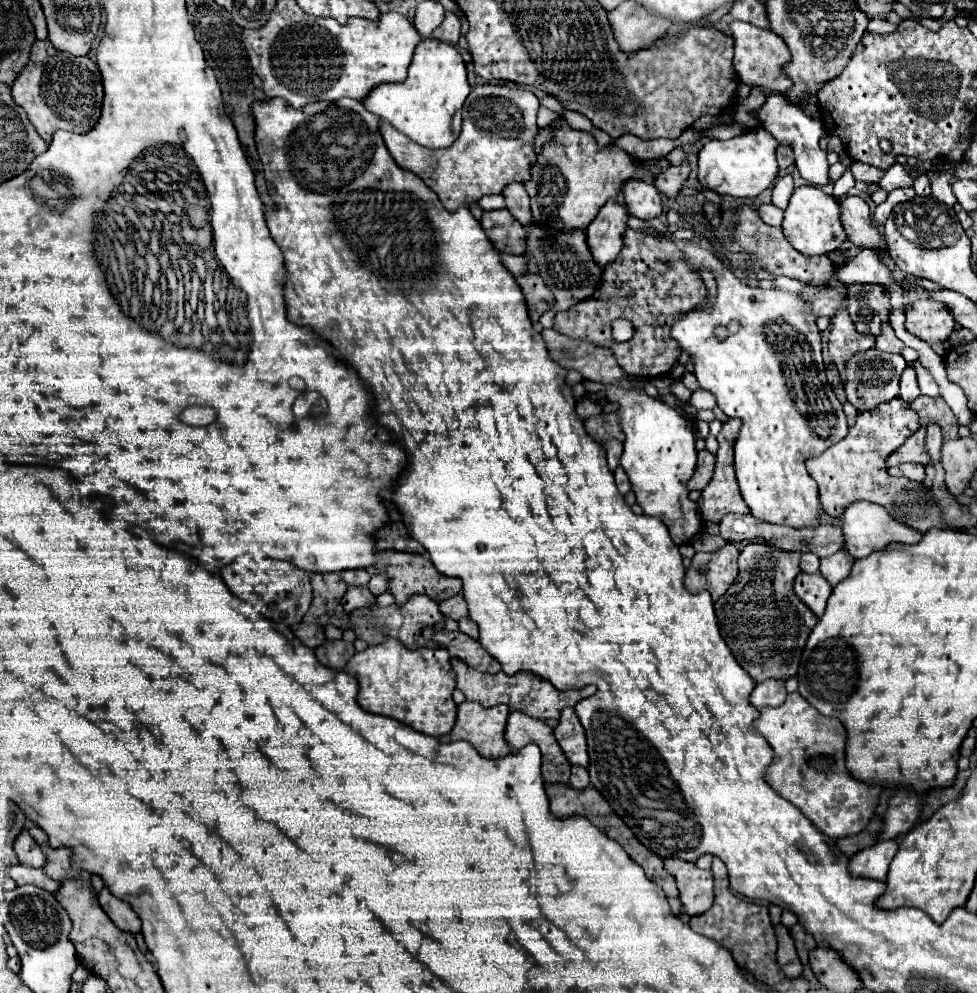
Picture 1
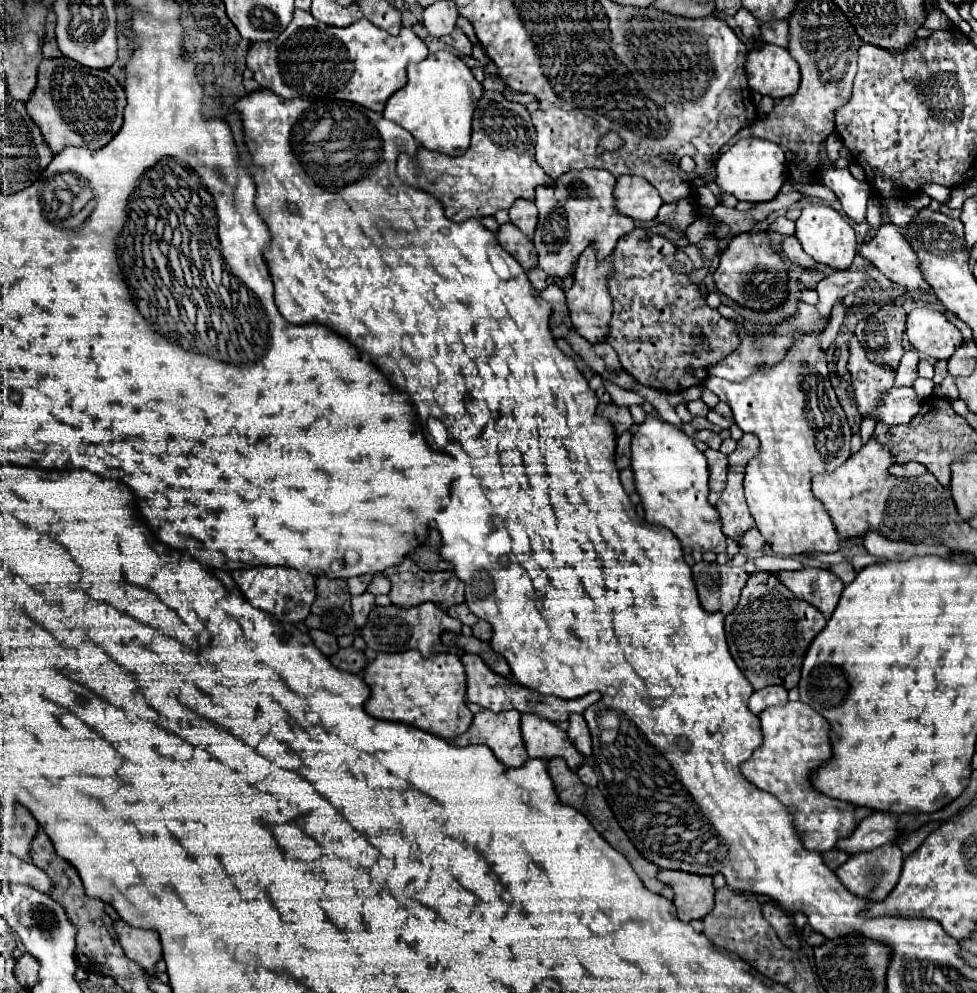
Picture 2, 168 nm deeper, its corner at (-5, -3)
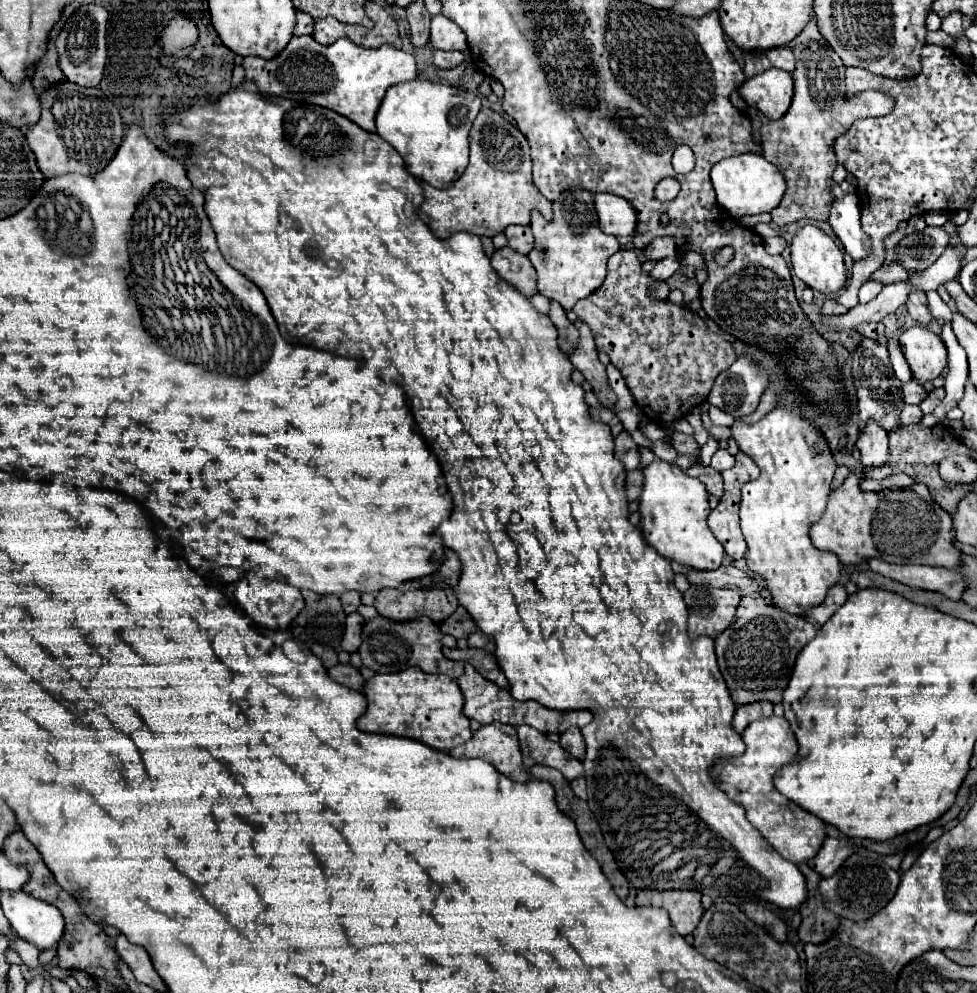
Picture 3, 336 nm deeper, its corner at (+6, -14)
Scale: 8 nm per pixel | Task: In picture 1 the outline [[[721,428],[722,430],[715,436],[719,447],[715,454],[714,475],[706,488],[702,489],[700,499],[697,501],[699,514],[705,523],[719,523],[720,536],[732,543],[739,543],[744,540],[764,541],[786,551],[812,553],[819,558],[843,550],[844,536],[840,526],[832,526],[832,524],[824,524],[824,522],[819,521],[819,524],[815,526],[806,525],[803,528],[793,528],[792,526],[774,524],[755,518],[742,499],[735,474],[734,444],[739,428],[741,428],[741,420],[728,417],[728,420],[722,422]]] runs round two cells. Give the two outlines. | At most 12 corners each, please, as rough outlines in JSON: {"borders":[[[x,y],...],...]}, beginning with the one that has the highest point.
{"borders":[[[741,420],[715,436],[714,475],[697,501],[705,523],[750,513],[735,474]],[[726,515],[727,542],[764,541],[819,558],[844,548],[840,526],[820,522],[793,528]]]}

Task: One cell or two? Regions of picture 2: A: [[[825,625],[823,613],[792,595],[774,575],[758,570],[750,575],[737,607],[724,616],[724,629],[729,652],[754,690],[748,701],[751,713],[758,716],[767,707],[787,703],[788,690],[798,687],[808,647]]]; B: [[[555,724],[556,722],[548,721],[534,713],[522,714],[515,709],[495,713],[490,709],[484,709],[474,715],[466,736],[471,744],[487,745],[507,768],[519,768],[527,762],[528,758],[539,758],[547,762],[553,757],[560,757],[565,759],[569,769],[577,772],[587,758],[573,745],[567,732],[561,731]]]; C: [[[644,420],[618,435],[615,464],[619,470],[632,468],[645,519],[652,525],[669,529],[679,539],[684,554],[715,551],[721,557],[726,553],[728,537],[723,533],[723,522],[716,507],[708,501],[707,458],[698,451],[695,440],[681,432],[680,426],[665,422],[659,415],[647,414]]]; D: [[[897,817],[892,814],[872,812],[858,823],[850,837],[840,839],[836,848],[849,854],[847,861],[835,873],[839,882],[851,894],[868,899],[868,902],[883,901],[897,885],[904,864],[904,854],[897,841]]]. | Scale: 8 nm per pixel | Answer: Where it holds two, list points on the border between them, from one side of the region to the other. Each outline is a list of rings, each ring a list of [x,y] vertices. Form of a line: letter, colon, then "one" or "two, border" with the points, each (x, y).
A: two, border (788, 689), (776, 684), (754, 690)
B: two, border (521, 713), (519, 725), (528, 757)
C: two, border (633, 429), (630, 447), (630, 466)
D: two, border (896, 841), (885, 842), (870, 850), (850, 855)

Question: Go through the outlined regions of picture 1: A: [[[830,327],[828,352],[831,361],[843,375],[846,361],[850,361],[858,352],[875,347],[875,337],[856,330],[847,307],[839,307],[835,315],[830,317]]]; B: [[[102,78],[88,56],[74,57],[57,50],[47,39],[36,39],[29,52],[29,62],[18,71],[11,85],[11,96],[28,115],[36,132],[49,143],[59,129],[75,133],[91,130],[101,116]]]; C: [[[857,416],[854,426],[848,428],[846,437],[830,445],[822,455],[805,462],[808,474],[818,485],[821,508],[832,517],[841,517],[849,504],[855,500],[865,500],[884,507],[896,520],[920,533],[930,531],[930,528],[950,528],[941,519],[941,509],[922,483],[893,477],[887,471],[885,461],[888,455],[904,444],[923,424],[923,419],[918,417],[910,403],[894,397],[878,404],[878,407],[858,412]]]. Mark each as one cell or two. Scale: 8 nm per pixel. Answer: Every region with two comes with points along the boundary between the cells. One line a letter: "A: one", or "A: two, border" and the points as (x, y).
A: one
B: one
C: one

